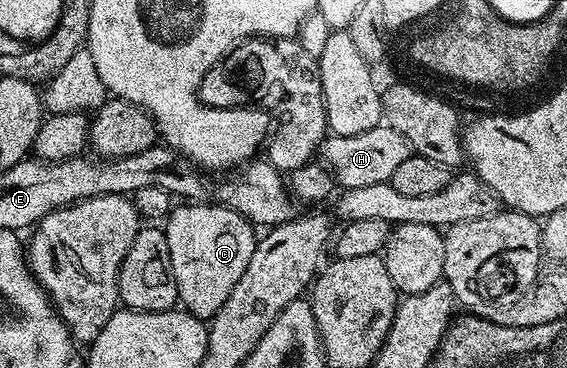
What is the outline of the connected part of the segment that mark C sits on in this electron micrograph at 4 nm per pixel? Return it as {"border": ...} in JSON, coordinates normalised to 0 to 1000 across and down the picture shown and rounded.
{"border":[[[330,546],[316,560],[291,598],[316,823],[321,842],[369,872],[404,818],[411,774],[425,764],[439,698],[446,698],[453,628],[430,584],[372,546]]]}

